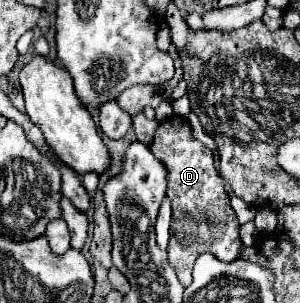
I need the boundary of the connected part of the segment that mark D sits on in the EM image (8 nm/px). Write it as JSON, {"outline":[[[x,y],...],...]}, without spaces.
{"outline":[[[172,115],[162,121],[150,151],[168,169],[168,199],[172,203],[172,239],[168,247],[168,261],[174,267],[180,283],[190,285],[192,265],[202,253],[212,253],[220,261],[234,261],[240,253],[238,219],[230,207],[230,197],[224,191],[222,177],[214,167],[214,153],[194,139],[192,127],[186,117]]]}

